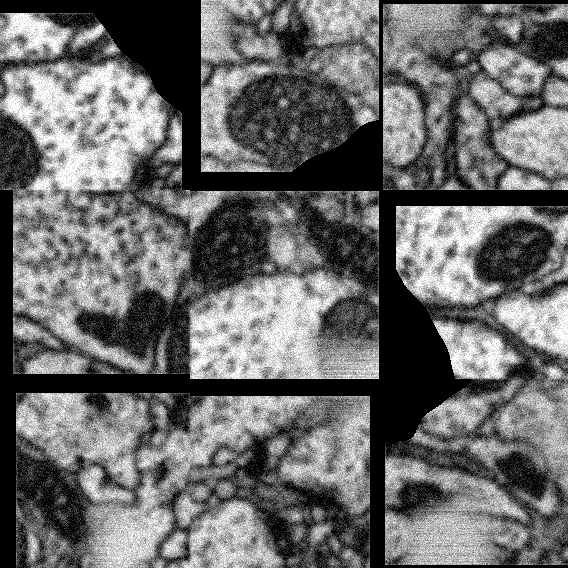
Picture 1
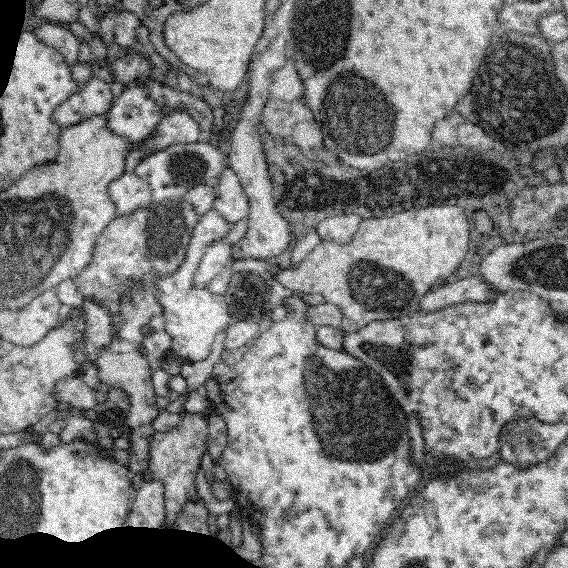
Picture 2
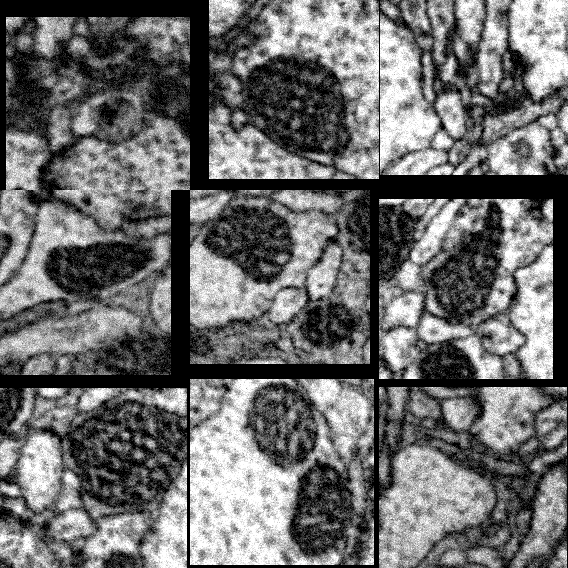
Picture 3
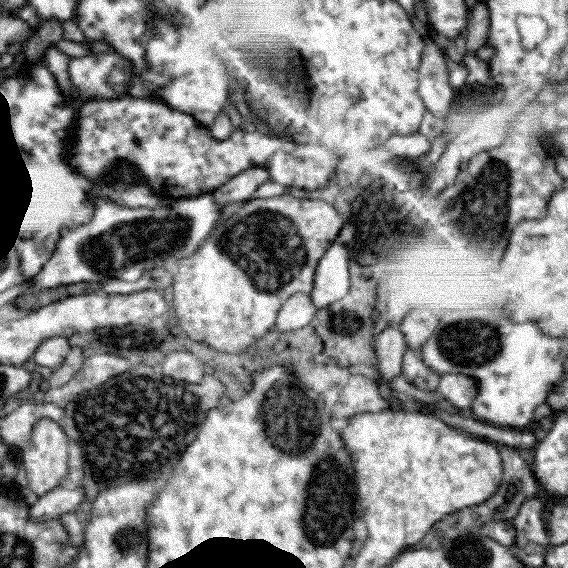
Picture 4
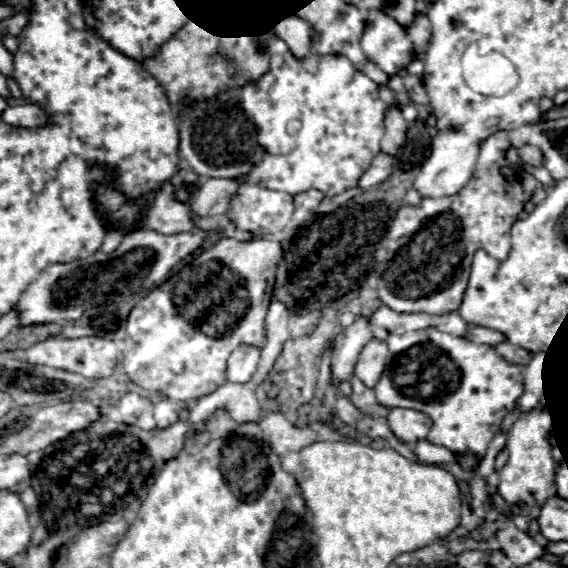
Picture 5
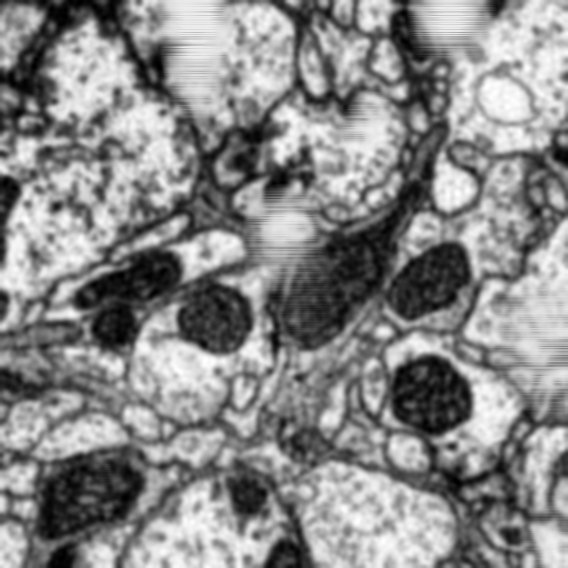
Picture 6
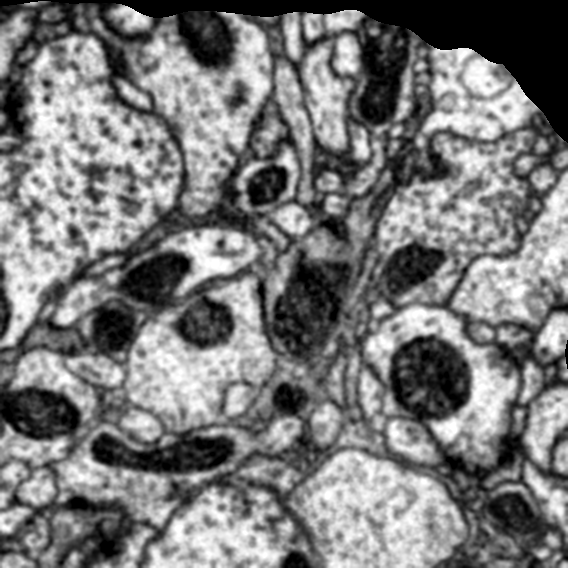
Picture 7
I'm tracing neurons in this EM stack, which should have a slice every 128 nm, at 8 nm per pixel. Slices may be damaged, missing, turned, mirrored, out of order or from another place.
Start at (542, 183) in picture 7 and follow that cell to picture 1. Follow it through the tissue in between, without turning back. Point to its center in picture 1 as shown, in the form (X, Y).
(352, 559)

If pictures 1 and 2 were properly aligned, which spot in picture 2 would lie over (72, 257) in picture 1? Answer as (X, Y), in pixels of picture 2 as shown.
(503, 364)

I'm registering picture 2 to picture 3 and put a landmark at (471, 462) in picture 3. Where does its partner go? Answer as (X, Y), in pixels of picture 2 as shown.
(176, 71)

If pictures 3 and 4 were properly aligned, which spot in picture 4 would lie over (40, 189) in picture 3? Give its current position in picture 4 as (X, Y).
(37, 153)

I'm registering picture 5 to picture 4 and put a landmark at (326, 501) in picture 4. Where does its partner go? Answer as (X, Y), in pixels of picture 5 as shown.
(287, 539)

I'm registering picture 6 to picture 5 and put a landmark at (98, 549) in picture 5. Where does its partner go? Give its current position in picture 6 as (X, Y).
(96, 560)

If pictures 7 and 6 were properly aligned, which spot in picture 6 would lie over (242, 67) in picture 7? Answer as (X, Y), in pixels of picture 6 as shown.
(269, 67)

